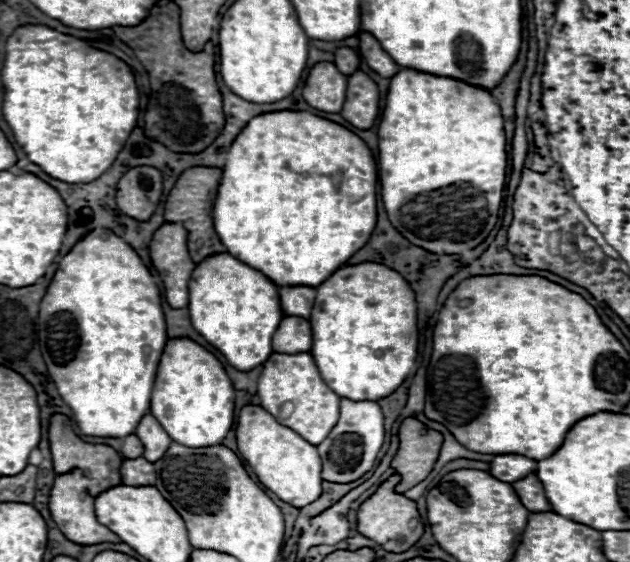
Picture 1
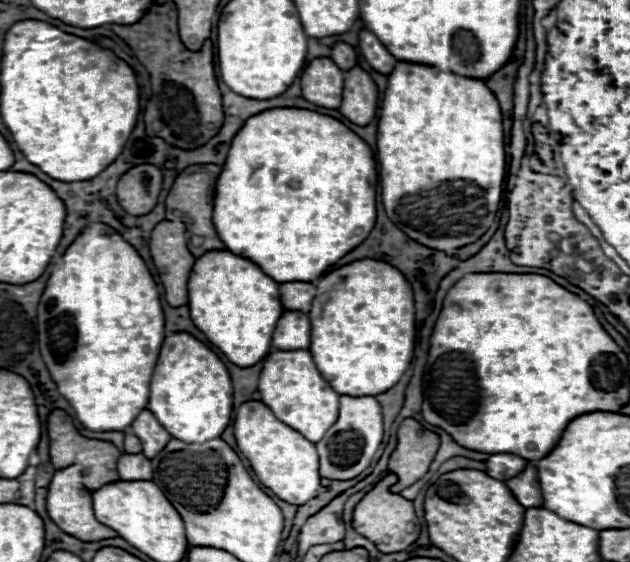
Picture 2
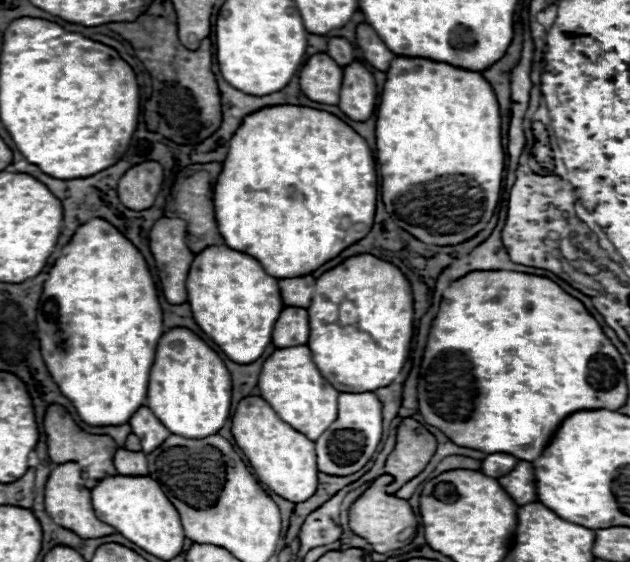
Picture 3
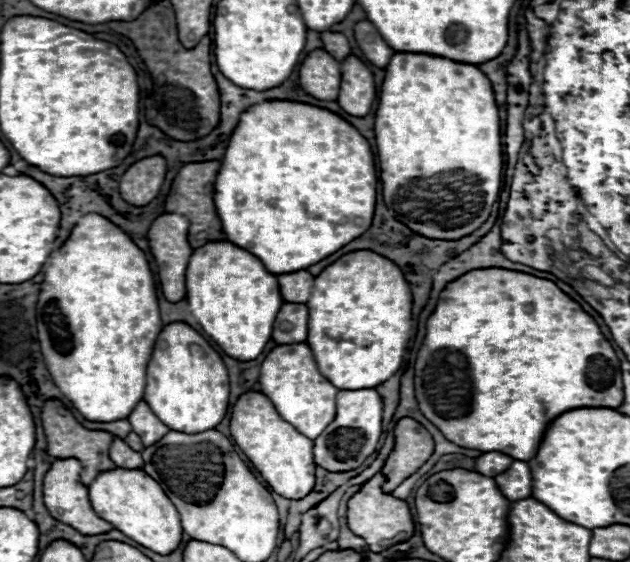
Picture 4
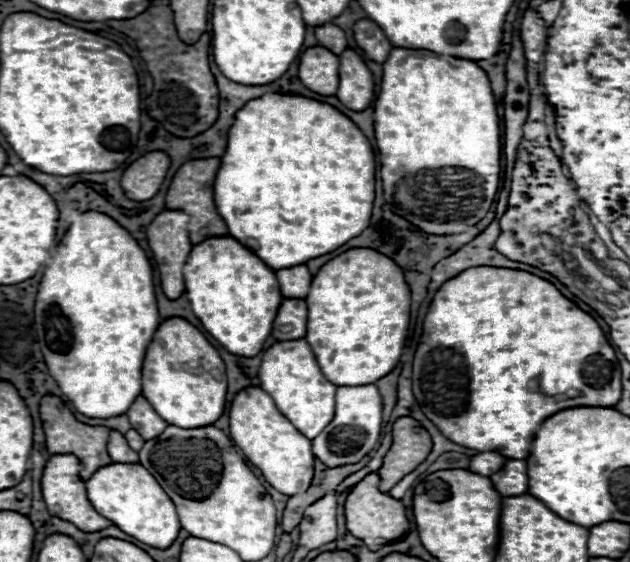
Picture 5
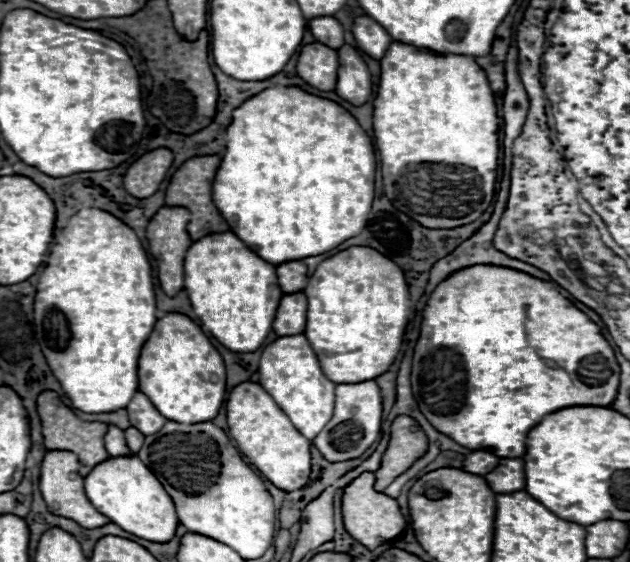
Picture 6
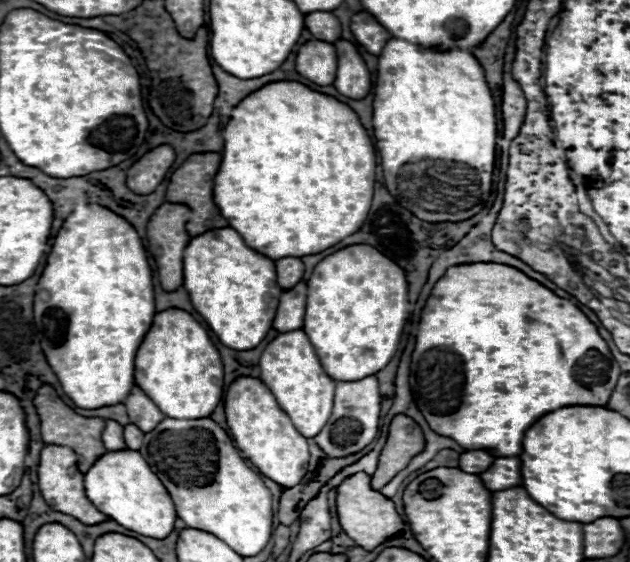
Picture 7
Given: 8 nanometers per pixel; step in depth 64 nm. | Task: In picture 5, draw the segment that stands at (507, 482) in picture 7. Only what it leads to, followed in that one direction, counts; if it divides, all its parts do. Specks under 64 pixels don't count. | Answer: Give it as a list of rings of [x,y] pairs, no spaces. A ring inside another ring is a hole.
[[[508,460],[504,468],[490,476],[494,488],[502,496],[522,496],[528,492],[526,460]]]

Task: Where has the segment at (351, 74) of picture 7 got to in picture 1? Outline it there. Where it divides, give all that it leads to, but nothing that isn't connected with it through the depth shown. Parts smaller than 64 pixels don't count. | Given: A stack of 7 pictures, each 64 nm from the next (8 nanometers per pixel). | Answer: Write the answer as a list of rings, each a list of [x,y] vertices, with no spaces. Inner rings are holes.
[[[354,72],[348,76],[346,88],[346,104],[342,108],[342,118],[360,130],[368,130],[380,112],[380,92],[376,82],[368,78],[364,72]]]

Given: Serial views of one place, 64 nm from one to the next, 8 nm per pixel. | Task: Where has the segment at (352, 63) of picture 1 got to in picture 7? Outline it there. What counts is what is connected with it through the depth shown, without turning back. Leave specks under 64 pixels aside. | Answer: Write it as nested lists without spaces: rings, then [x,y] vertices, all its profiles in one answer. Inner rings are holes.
[[[314,12],[310,16],[304,16],[304,26],[312,32],[316,40],[330,44],[334,44],[342,32],[342,26],[332,12]]]

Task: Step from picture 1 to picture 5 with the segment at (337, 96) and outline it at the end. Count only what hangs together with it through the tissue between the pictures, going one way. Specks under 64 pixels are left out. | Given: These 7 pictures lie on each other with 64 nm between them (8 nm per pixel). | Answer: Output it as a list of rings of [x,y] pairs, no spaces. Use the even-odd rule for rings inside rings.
[[[314,46],[302,52],[298,78],[308,90],[322,96],[334,96],[340,82],[338,68],[338,56],[322,46]]]

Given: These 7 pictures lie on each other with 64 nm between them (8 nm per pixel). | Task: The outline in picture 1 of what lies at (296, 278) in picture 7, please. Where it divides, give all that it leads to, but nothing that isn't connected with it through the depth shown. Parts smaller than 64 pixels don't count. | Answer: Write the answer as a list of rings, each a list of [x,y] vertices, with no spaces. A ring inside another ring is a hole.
[[[292,286],[280,290],[280,308],[286,316],[302,316],[310,318],[316,300],[316,288],[308,286]]]

